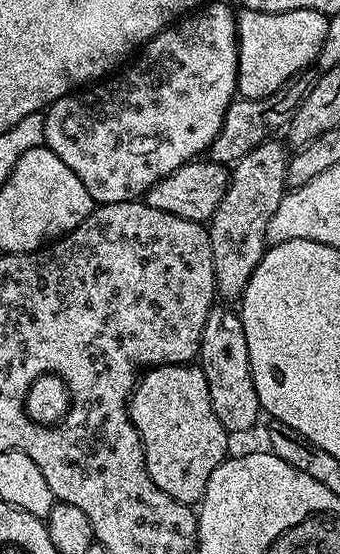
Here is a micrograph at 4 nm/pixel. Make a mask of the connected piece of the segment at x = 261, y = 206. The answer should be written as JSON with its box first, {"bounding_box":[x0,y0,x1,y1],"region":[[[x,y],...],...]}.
{"bounding_box":[207,139,290,302],"region":[[[275,139],[266,140],[254,147],[250,155],[231,166],[226,195],[222,195],[218,211],[214,211],[211,221],[207,222],[214,259],[216,292],[221,298],[228,300],[225,302],[239,302],[244,296],[246,283],[250,283],[250,275],[254,275],[258,263],[264,257],[264,250],[268,245],[266,227],[270,223],[270,215],[278,211],[278,203],[282,203],[288,185],[290,153],[281,145]]]}

